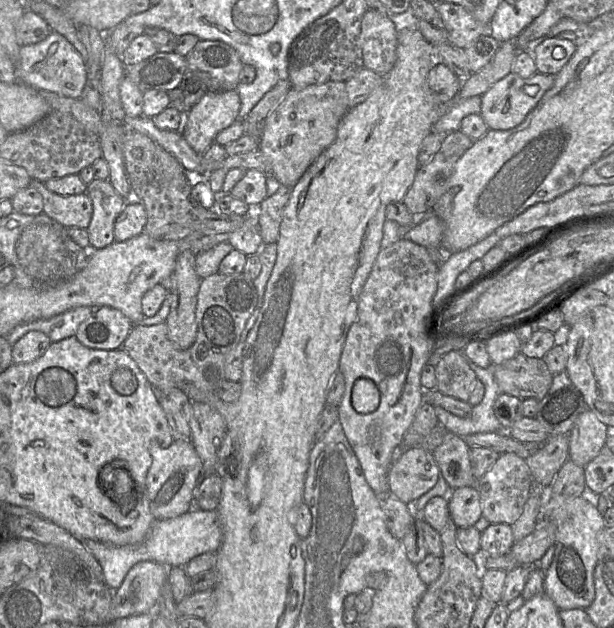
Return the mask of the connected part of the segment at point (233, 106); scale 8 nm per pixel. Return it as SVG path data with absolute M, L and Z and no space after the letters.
M236 90L208 91L185 115L182 135L200 155L223 129L238 120L241 100Z

